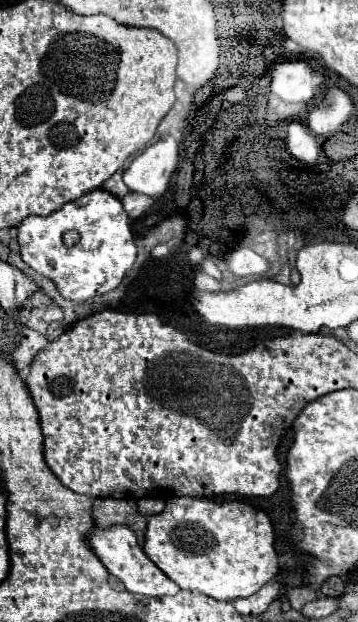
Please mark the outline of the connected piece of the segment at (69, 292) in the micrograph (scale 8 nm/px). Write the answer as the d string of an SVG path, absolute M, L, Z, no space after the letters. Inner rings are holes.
M103 188L67 202L49 216L29 216L21 220L17 226L17 240L23 262L37 274L55 282L61 296L73 302L91 300L117 288L137 256L137 246L123 206L119 198ZM69 230L79 234L79 242L73 246L63 242L63 236Z

